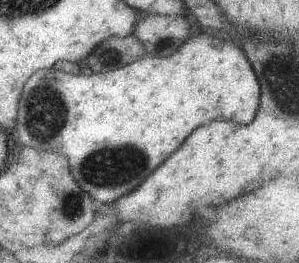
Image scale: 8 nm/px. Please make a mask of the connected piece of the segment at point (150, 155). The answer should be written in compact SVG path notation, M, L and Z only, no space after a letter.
M191 34L172 54L165 57L155 57L144 54L133 63L115 68L111 71L92 73L90 75L71 75L62 71L50 69L40 69L33 72L28 80L23 84L23 90L20 94L18 112L16 117L16 140L22 146L34 148L34 150L54 150L62 156L66 156L70 172L74 176L74 180L78 186L96 202L108 204L128 194L130 190L134 190L158 164L162 164L174 150L178 149L184 138L190 134L195 128L209 123L213 120L227 120L234 124L248 124L250 120L254 120L254 110L259 103L259 84L255 74L250 70L250 64L246 60L245 55L240 50L236 42L229 41L225 35L208 36L206 34Z

